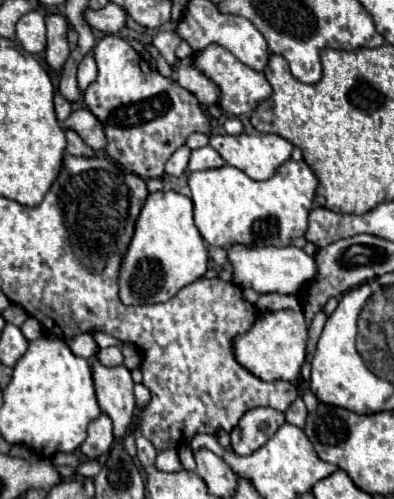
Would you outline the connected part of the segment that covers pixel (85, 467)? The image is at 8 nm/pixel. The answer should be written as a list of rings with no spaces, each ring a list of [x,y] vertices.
[[[88,460],[88,462],[82,462],[82,464],[78,466],[78,474],[88,476],[88,478],[94,478],[100,470],[102,470],[102,464],[100,464],[98,460]]]

